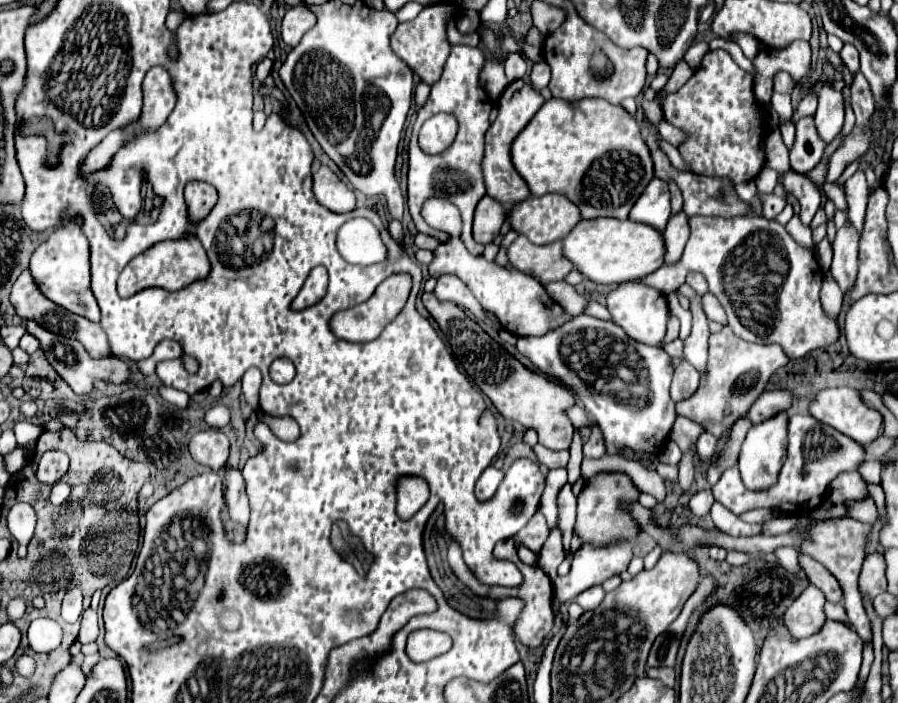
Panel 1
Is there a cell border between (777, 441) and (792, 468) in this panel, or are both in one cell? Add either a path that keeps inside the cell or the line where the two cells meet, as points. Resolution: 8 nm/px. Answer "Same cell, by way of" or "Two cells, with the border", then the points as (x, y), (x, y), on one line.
Two cells, with the border (760, 491), (761, 489), (768, 489), (777, 482), (781, 465), (784, 464), (785, 457), (787, 457), (788, 424), (791, 413)

